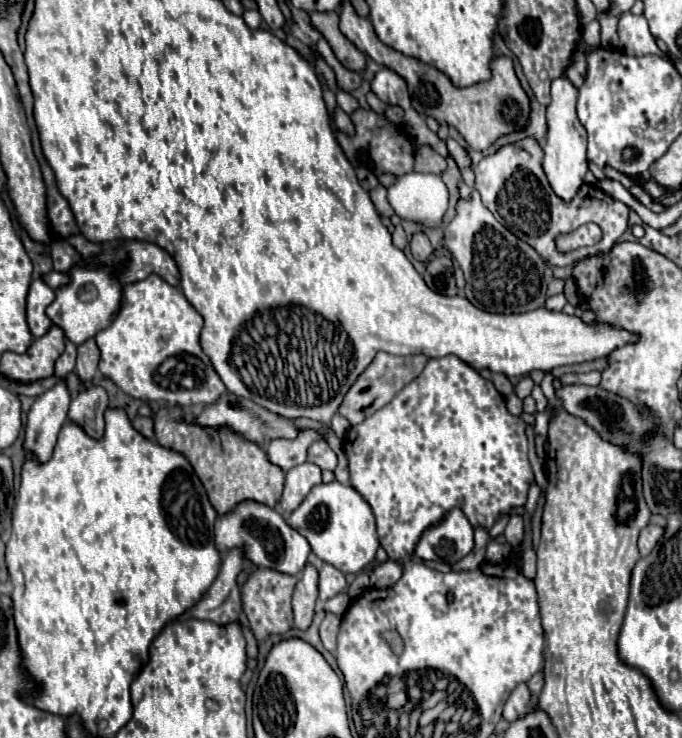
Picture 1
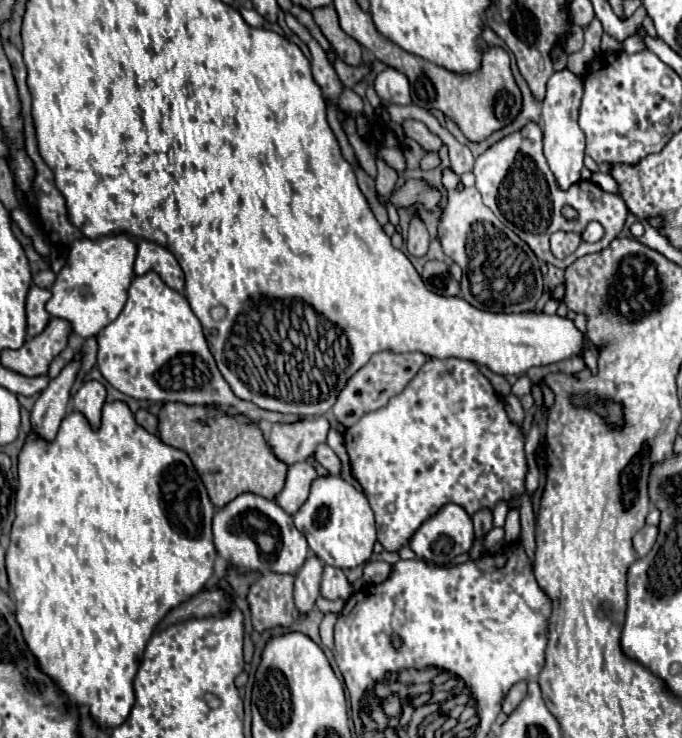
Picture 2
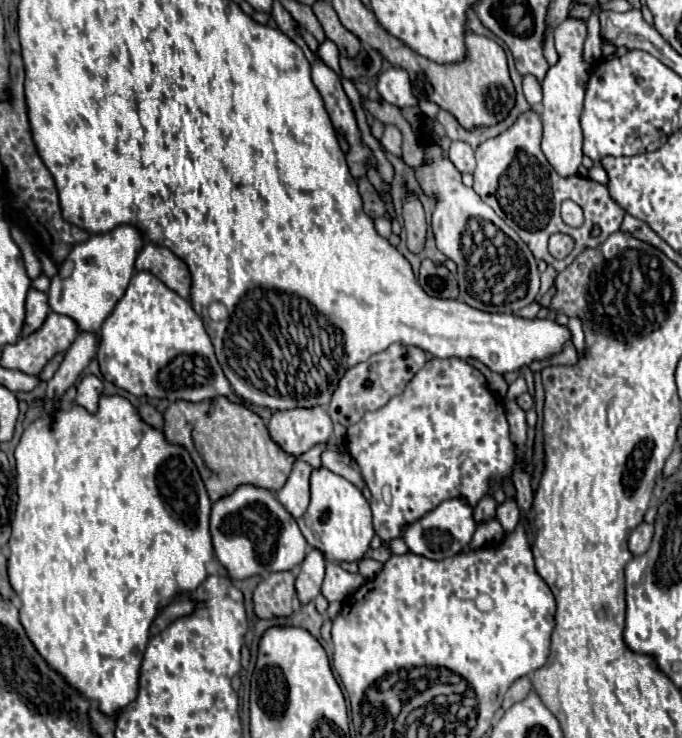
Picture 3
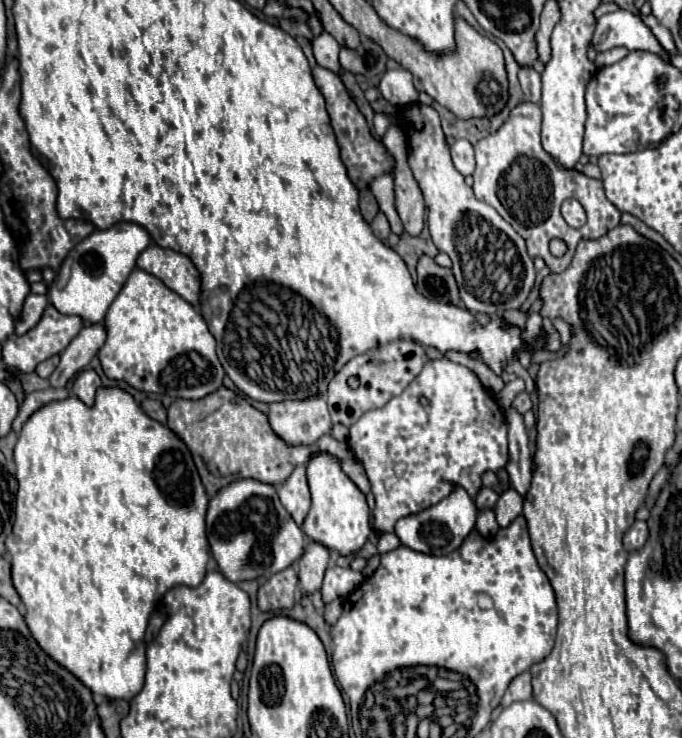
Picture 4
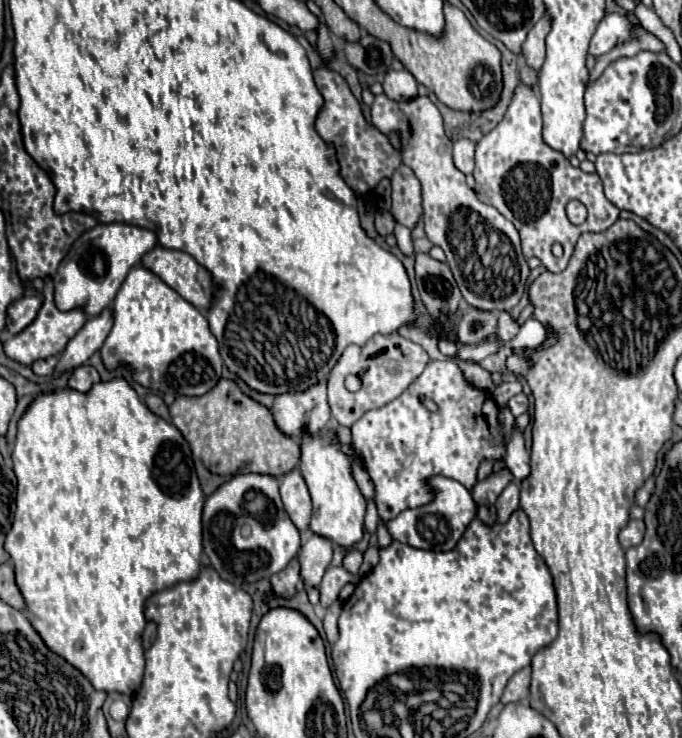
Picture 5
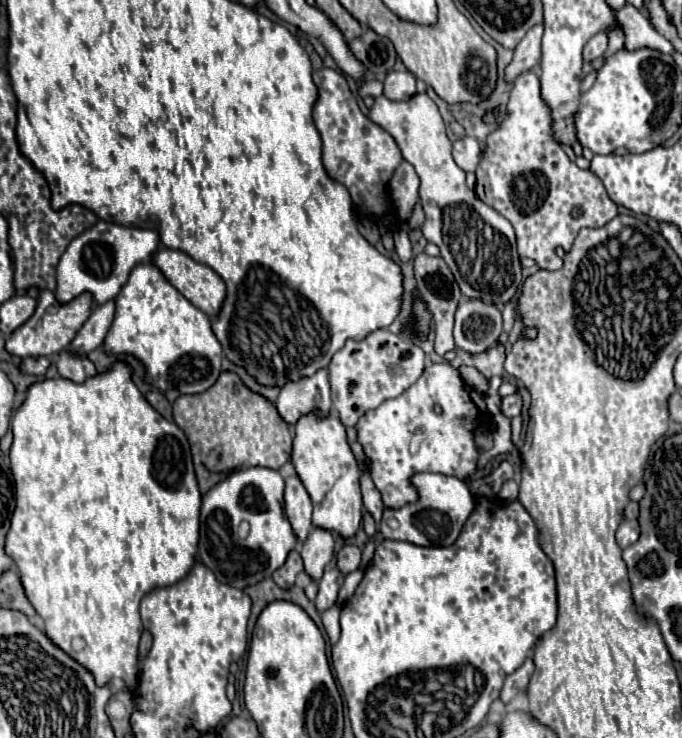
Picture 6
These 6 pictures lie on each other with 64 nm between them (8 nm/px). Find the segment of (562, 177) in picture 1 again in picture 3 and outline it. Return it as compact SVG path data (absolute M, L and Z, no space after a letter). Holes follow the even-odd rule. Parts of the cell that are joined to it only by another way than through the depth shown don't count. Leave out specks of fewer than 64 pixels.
M568 18L554 30L556 50L560 60L552 66L542 82L544 100L542 100L542 124L544 124L544 138L542 138L542 152L556 170L558 176L576 176L582 164L582 130L580 130L580 112L586 82L590 76L590 64L582 62L582 44L586 38L586 22Z

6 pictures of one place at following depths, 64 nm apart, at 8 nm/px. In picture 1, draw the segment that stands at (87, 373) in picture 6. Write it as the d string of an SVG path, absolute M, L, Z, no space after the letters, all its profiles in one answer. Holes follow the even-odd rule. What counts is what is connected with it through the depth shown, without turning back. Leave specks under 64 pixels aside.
M90 386L74 396L68 412L68 420L78 424L90 438L102 440L104 436L104 412L108 410L108 396L102 386Z

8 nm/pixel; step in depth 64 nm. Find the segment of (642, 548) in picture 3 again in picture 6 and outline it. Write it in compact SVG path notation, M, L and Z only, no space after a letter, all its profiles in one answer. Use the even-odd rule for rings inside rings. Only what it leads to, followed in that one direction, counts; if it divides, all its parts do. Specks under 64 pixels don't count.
M624 520L616 532L616 542L620 548L628 548L640 538L640 524L638 520Z

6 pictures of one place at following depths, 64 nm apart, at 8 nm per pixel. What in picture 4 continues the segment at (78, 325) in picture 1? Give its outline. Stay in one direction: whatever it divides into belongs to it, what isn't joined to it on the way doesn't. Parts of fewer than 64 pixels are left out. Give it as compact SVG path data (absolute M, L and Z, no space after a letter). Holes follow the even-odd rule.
M120 222L114 224L108 230L94 230L86 240L76 244L70 252L70 258L74 260L70 278L64 288L50 286L48 298L50 304L60 312L60 314L72 314L80 316L86 324L100 324L118 296L120 288L126 284L128 276L132 274L136 266L136 258L140 256L142 250L146 250L150 244L150 234L130 222Z

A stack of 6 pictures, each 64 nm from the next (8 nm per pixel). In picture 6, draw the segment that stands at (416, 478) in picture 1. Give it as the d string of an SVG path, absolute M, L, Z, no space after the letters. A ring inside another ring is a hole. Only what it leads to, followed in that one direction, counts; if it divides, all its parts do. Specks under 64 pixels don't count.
M450 362L428 364L418 382L404 394L368 410L358 420L356 432L370 462L372 480L382 494L384 508L396 510L420 498L412 484L412 476L418 472L440 472L468 480L476 472L476 460L480 456L474 440L480 424L490 426L484 394L466 386L458 368ZM436 404L442 408L440 414L434 412Z

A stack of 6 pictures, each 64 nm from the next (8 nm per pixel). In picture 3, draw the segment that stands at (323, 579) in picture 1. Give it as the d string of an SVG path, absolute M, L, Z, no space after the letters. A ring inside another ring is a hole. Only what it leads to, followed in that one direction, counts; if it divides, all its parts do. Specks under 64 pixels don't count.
M326 564L322 596L328 602L342 602L352 592L356 592L356 588L360 588L362 582L364 582L364 578L360 574L350 574L350 572L342 570L338 564Z

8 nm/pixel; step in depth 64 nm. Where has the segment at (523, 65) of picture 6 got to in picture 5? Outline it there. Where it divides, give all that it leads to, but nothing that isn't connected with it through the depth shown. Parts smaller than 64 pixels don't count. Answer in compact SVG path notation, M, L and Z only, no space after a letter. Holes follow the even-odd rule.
M544 14L538 24L530 30L526 42L524 42L524 48L522 48L522 54L526 58L526 62L534 68L534 70L540 70L542 64L544 64L544 52L546 52L546 36L552 28L552 20L548 14Z

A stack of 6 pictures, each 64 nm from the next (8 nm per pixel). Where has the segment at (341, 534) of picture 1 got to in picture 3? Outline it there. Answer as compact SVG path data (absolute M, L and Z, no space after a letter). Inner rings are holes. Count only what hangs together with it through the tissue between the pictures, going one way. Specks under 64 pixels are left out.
M326 468L312 472L310 492L312 492L312 498L310 498L308 510L304 512L304 516L296 520L306 542L312 548L320 550L326 560L360 562L364 554L370 550L370 542L374 538L372 512L370 512L368 500L352 482L332 474Z

